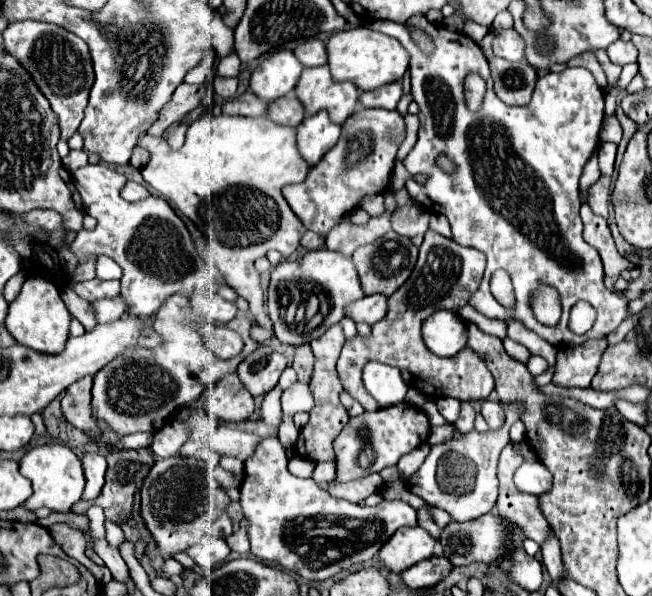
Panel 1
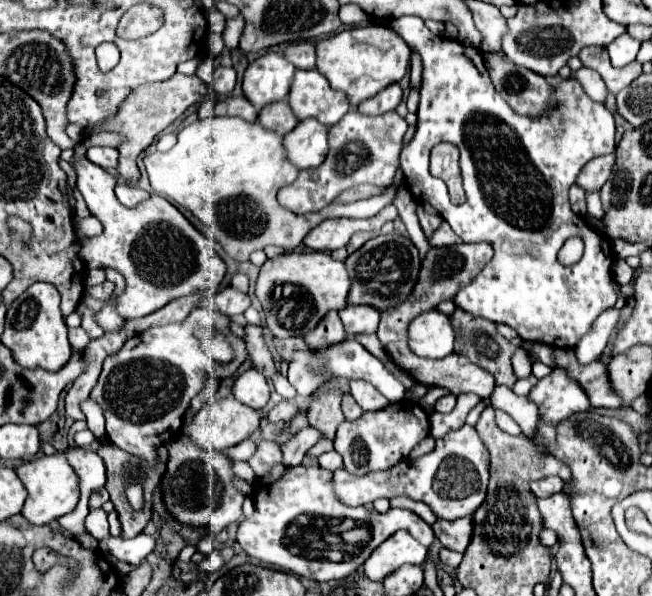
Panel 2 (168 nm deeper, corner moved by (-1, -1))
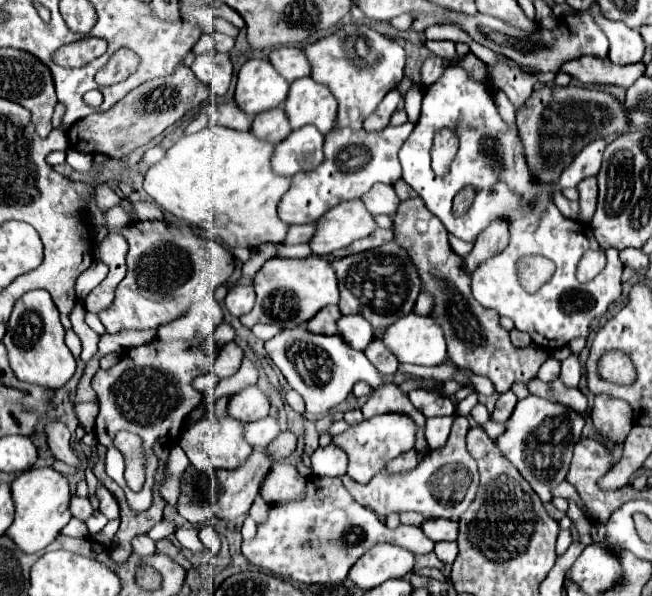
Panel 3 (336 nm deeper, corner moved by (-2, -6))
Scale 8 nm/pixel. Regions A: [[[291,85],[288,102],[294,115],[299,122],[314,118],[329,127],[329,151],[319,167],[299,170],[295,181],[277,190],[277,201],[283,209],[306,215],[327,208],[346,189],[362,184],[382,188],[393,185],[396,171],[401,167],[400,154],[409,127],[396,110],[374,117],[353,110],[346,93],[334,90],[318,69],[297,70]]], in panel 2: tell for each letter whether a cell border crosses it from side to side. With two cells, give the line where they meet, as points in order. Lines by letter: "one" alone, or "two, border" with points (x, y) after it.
A: two, border (352, 109), (340, 119), (329, 128)

